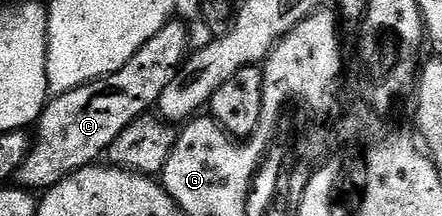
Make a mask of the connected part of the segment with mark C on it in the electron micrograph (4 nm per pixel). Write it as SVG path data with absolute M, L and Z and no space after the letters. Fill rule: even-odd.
M168 21L158 33L149 37L149 41L145 41L145 45L141 45L141 49L137 49L137 53L133 57L129 57L129 61L124 67L117 69L117 73L95 79L69 93L54 96L39 115L37 124L39 136L37 134L34 136L29 157L25 157L25 161L18 171L18 186L42 193L49 187L55 187L74 171L92 166L96 161L102 160L107 154L109 145L113 145L113 141L117 141L117 137L121 137L121 133L125 133L129 124L148 114L156 106L161 93L173 81L184 60L187 59L190 47L191 32L188 24L183 21Z

